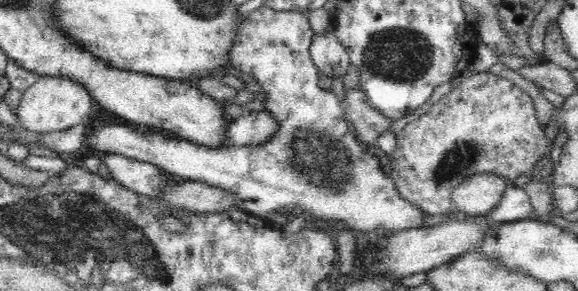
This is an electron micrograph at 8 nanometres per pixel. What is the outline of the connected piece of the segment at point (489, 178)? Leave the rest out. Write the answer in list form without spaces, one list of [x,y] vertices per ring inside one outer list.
[[[475,173],[454,188],[452,202],[456,210],[465,213],[470,218],[487,216],[497,208],[506,187],[510,184],[495,173]]]

